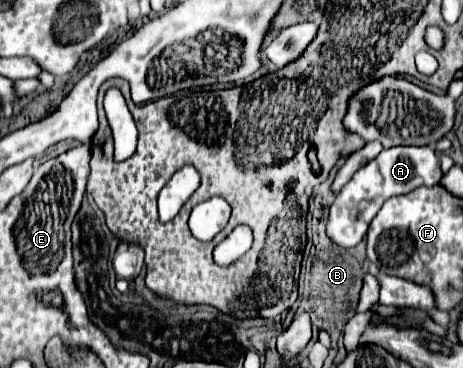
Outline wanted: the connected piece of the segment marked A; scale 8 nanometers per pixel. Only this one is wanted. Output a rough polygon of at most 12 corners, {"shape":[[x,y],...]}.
{"shape":[[430,146],[382,150],[330,206],[328,236],[354,248],[384,200],[440,184]]}

